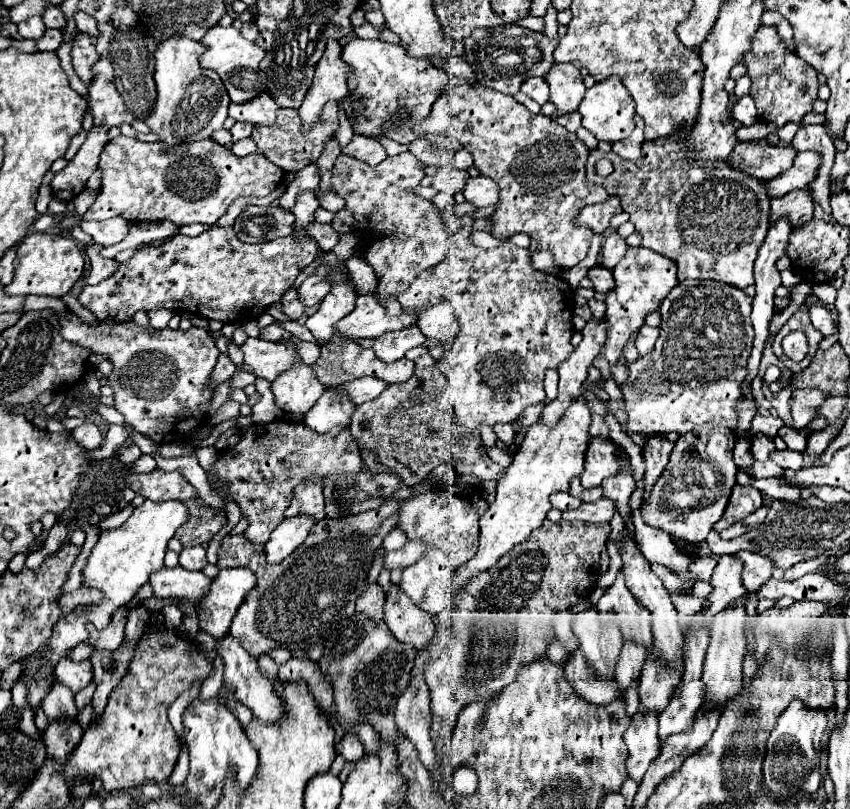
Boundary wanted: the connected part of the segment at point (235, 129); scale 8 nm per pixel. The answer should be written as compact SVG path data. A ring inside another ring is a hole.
M237 121L233 127L231 127L231 135L233 135L233 141L239 141L243 137L249 137L253 131L253 125L251 123L243 123L243 121Z

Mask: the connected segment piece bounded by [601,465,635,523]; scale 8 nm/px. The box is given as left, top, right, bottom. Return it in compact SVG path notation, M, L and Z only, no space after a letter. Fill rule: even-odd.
M623 467L623 471L615 477L609 477L601 483L603 487L603 497L605 499L611 499L615 503L615 509L619 511L619 515L623 517L623 523L627 523L629 515L631 515L631 509L629 509L629 497L631 493L635 491L635 479L629 471L631 467Z

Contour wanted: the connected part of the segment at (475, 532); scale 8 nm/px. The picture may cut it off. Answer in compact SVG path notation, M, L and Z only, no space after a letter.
M447 481L421 483L421 493L401 501L397 527L407 535L407 539L423 541L427 547L417 563L403 569L403 581L399 585L419 609L431 615L447 609L451 573L467 563L467 559L475 557L479 545L479 517L487 507L489 503L483 499L479 487L461 487L459 483Z

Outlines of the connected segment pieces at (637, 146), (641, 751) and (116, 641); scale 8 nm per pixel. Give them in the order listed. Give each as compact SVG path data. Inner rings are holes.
M635 115L635 129L627 139L615 141L613 143L613 151L623 157L623 159L637 159L641 155L641 145L643 145L643 119L639 119L639 115Z
M653 713L635 715L631 727L623 735L629 749L627 773L635 783L641 783L647 767L659 755L659 737L657 737L657 717Z
M123 607L123 609L117 609L111 623L97 631L95 627L89 627L91 631L91 637L89 637L89 643L95 647L95 649L109 649L109 651L115 651L121 643L123 643L123 631L125 631L125 623L127 623L127 613L129 609Z

